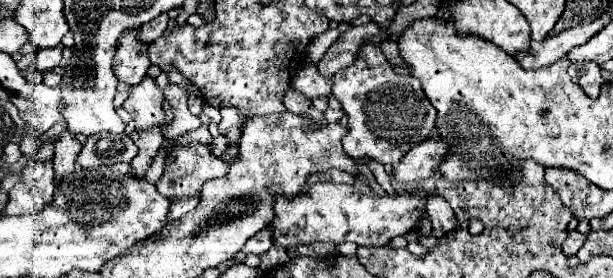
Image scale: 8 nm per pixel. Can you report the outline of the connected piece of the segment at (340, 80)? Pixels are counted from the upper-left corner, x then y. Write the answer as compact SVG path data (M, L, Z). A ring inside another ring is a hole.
M373 42L363 44L355 62L333 76L333 96L347 112L349 134L343 138L343 148L355 160L377 160L385 166L395 166L435 126L437 112L427 100L421 82L413 74L395 74L381 48Z

